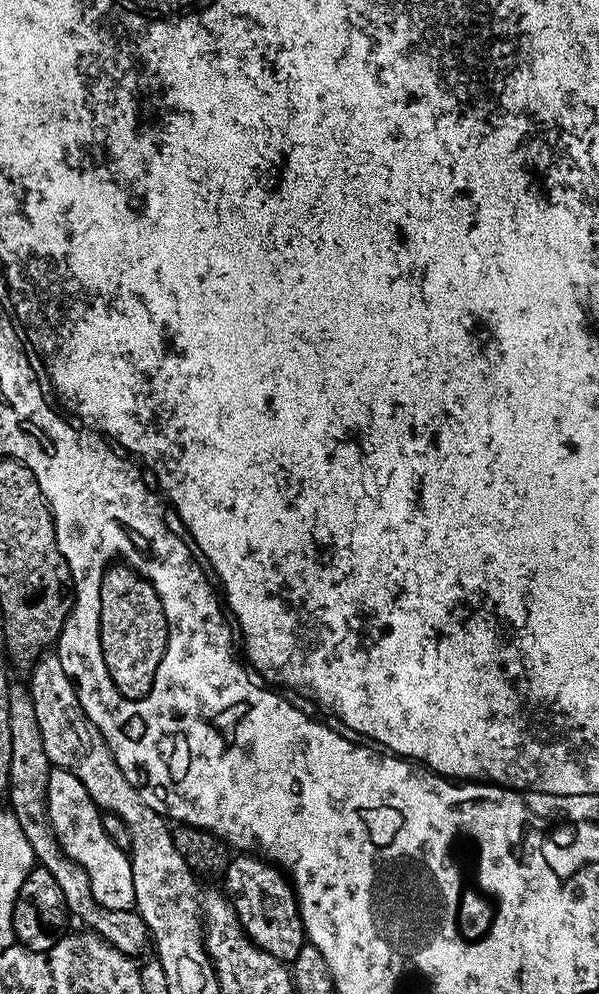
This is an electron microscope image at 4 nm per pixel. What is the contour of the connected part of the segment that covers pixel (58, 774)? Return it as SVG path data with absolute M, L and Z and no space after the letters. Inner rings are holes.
M53 767L48 783L48 821L56 831L57 842L69 859L80 863L91 873L92 892L95 903L102 908L128 908L135 903L133 896L132 863L127 851L120 849L110 839L104 840L104 821L96 804L88 797L86 786L74 773L64 768Z

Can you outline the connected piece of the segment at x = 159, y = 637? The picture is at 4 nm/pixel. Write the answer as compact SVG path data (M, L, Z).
M109 567L100 582L100 653L108 667L108 679L124 698L144 698L156 681L156 671L168 650L168 619L162 602L149 580L144 579L135 568Z

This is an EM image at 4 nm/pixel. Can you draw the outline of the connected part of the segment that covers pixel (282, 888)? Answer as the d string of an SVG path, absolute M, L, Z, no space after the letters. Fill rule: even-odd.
M244 854L231 861L226 871L228 892L232 909L240 920L245 934L275 960L291 962L306 942L304 923L300 921L298 892L289 877L279 872L275 863L256 854ZM277 868L277 869L276 869ZM232 895L232 896L231 896Z

